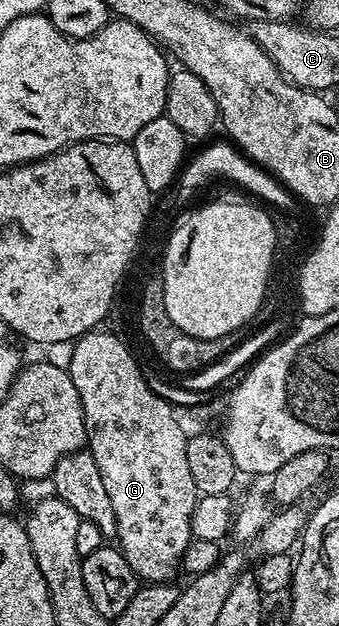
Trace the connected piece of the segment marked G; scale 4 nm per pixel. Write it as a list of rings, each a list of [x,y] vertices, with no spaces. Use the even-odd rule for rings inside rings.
[[[92,331],[84,333],[70,346],[71,349],[71,365],[69,364],[69,372],[73,379],[73,387],[77,387],[77,395],[81,399],[81,407],[85,415],[85,427],[87,428],[87,445],[89,452],[93,455],[93,459],[97,463],[97,471],[101,471],[101,479],[105,479],[105,491],[109,495],[109,500],[113,502],[113,511],[117,515],[117,547],[125,555],[125,559],[129,563],[129,567],[135,572],[136,577],[143,583],[167,583],[172,580],[171,577],[176,572],[180,572],[180,561],[185,551],[185,547],[189,547],[192,541],[191,520],[193,519],[193,509],[201,496],[199,489],[193,483],[193,475],[189,472],[189,459],[185,456],[185,447],[187,446],[188,434],[183,433],[183,429],[179,426],[179,421],[175,418],[176,410],[173,408],[171,401],[159,396],[158,392],[149,382],[143,378],[143,369],[135,362],[135,357],[131,354],[131,349],[118,337],[115,333],[99,333],[103,331]]]

